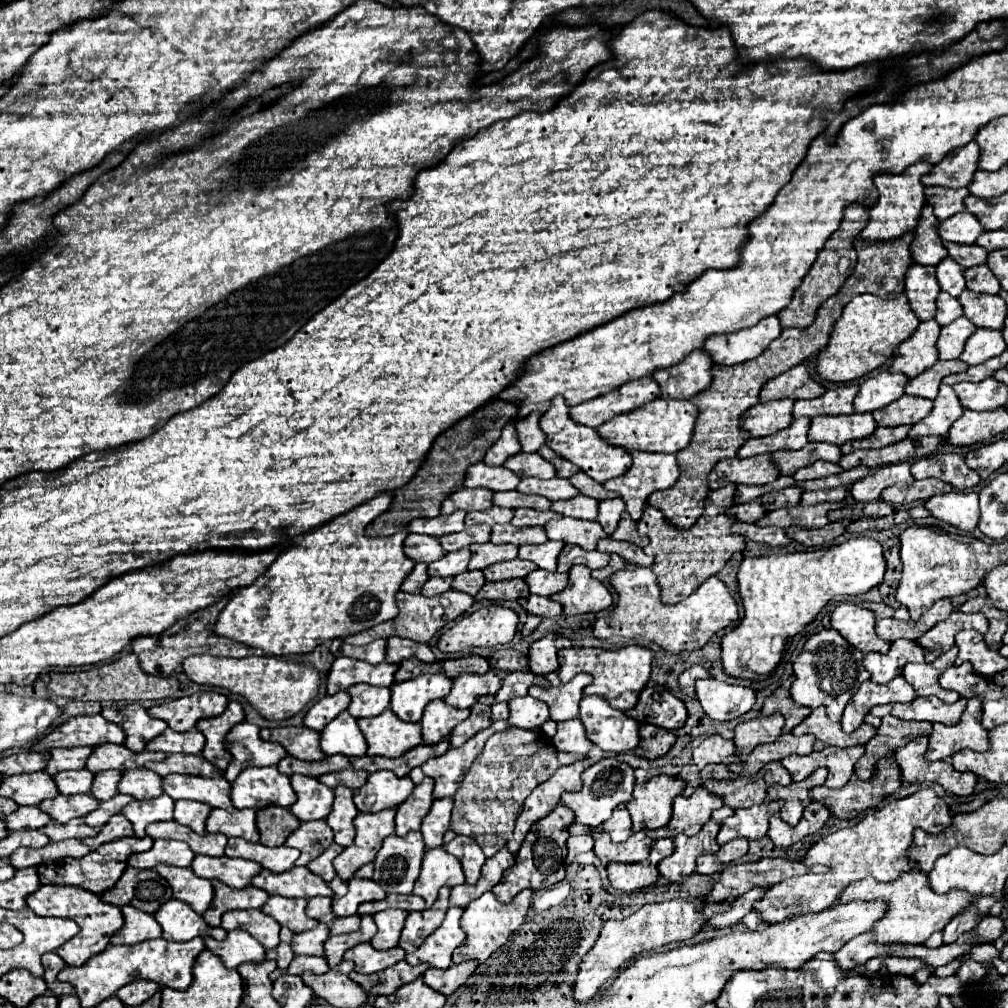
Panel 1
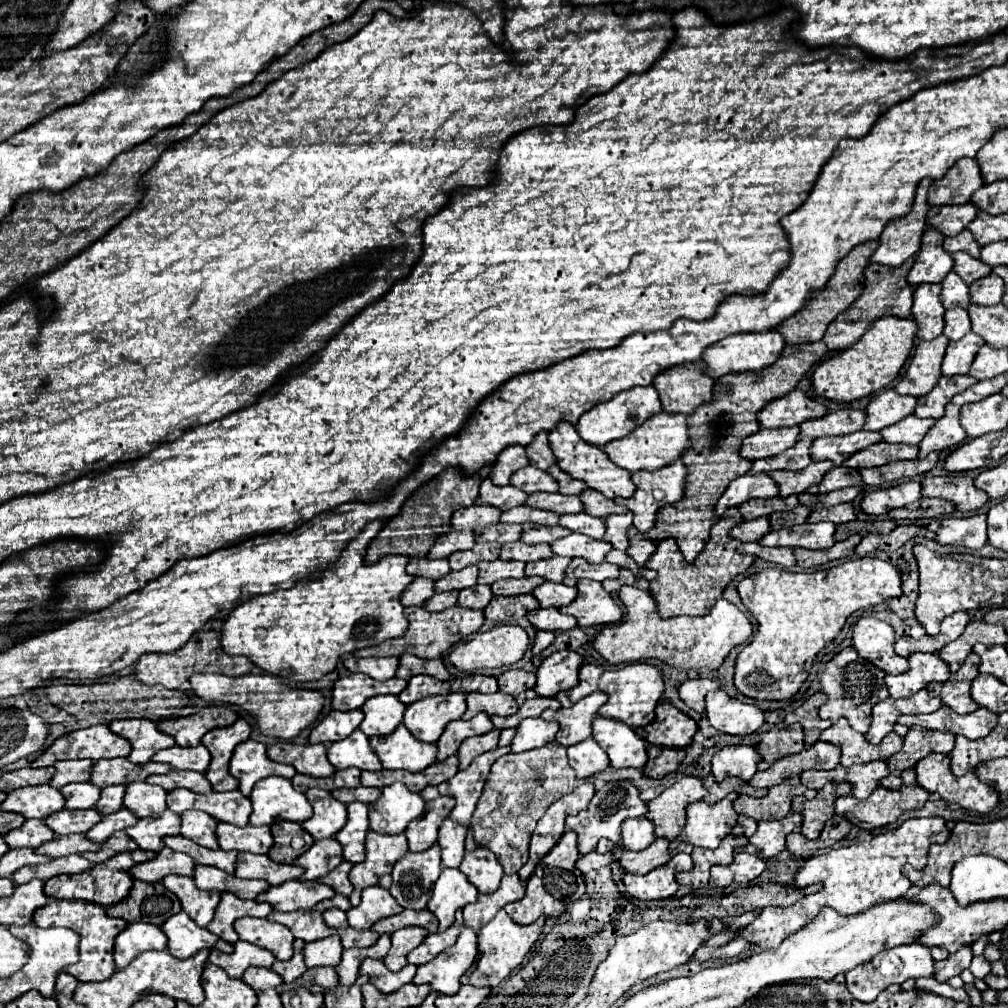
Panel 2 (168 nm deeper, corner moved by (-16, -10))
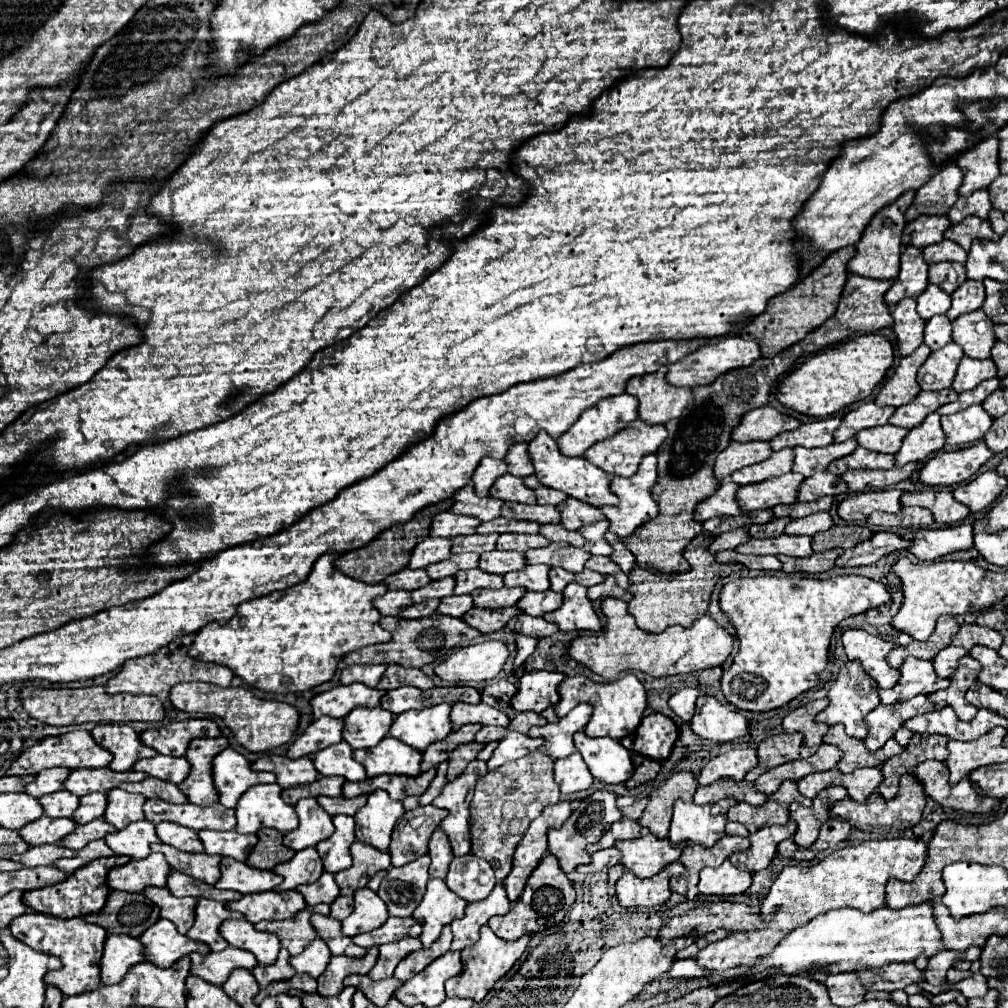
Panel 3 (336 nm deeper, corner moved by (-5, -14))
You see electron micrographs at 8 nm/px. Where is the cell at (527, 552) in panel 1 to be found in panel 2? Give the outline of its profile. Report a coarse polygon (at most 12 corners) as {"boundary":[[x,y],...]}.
{"boundary":[[552,556],[528,562],[526,576],[562,582],[570,558]]}

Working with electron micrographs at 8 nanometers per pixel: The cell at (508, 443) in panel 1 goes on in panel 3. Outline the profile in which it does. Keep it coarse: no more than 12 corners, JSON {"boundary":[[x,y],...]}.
{"boundary":[[485,456],[473,484],[477,496],[489,496],[491,486],[507,472],[507,462]]}

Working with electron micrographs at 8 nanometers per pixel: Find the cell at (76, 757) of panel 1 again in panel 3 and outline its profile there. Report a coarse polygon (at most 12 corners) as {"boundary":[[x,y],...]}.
{"boundary":[[51,768],[37,774],[25,792],[41,798],[63,788],[69,768]]}

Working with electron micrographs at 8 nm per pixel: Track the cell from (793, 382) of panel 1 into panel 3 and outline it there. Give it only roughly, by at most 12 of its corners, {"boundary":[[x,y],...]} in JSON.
{"boundary":[[773,406],[745,412],[731,440],[771,440],[801,422]]}

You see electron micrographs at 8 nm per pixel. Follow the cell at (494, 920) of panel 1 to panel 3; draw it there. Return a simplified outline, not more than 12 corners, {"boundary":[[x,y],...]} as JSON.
{"boundary":[[485,924],[461,950],[463,970],[447,996],[487,996],[525,952],[529,938],[499,938]]}

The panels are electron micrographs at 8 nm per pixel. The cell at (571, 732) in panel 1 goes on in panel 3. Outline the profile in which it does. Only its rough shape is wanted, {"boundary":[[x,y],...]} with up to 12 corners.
{"boundary":[[579,752],[555,760],[561,794],[575,794],[593,784]]}

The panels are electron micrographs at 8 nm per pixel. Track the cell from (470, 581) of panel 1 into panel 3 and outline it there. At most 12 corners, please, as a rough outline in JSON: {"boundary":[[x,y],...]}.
{"boundary":[[447,596],[437,612],[461,618],[473,608],[473,598]]}

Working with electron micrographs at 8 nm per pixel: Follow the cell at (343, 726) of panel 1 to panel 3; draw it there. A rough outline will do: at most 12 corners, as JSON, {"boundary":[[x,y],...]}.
{"boundary":[[343,740],[313,756],[321,776],[367,778]]}

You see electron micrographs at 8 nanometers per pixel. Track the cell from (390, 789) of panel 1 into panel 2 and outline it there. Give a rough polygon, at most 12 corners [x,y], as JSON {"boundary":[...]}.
{"boundary":[[404,784],[382,788],[370,806],[370,830],[400,834],[424,814]]}

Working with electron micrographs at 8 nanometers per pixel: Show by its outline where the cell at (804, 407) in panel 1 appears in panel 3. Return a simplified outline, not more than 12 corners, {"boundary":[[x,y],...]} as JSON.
{"boundary":[[829,416],[801,424],[771,440],[781,448],[817,448],[833,442],[841,418]]}

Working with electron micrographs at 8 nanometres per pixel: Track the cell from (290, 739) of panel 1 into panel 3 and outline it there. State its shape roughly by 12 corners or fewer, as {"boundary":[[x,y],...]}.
{"boundary":[[265,754],[251,764],[269,770],[281,788],[319,778],[311,758]]}

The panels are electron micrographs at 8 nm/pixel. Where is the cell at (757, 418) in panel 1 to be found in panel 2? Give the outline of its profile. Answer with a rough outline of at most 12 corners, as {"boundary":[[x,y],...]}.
{"boundary":[[760,428],[742,440],[750,462],[776,456],[796,444],[794,428]]}

